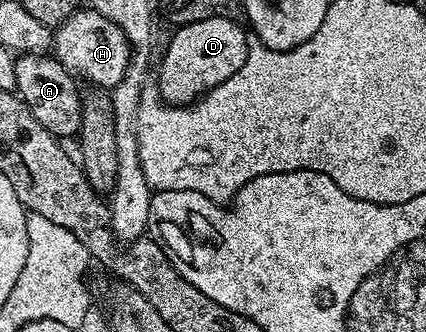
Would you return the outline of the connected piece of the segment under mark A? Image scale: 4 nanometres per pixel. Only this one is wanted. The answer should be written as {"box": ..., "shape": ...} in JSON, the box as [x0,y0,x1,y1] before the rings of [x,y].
{"box":[16,54,82,138],"shape":[[[20,54],[16,62],[16,92],[38,118],[44,129],[57,138],[75,137],[80,131],[82,92],[76,89],[77,77],[66,71],[52,54]]]}

